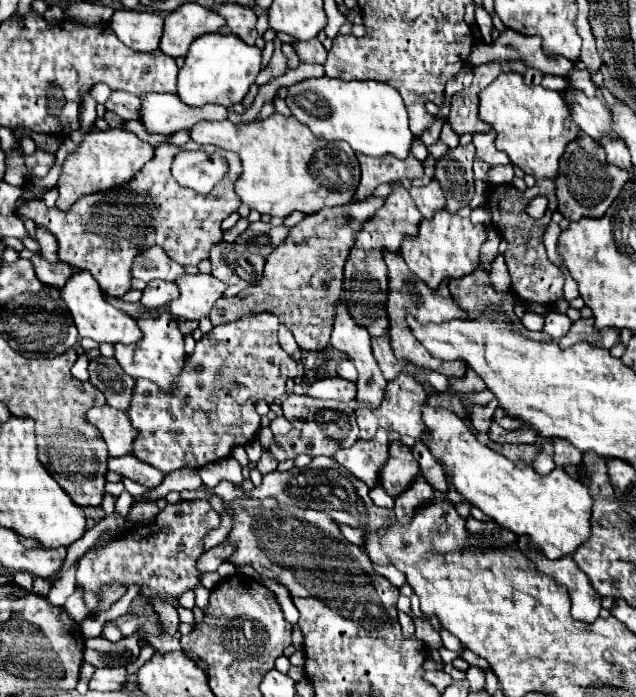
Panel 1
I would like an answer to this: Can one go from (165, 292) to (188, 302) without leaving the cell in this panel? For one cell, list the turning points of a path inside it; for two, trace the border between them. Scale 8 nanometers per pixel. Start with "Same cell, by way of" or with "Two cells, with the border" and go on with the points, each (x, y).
Two cells, with the border (168, 306), (172, 302), (174, 302), (174, 300), (177, 300), (180, 297), (180, 291), (177, 287), (176, 282)

